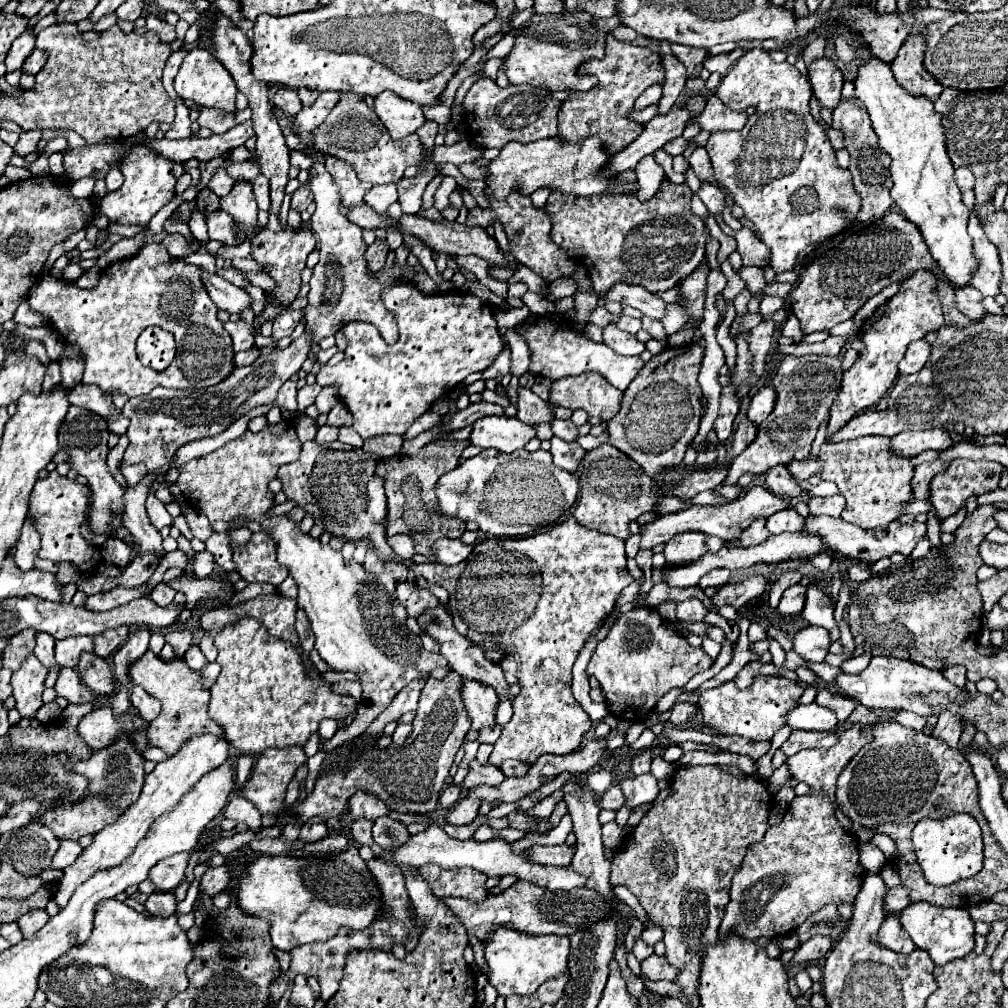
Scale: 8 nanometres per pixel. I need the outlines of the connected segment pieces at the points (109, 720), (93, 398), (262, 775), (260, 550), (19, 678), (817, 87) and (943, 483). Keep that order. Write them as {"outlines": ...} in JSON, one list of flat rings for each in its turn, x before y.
{"outlines":[[[94,708,90,714,86,714,84,718,80,718,78,722,78,736,92,748,92,750,100,750,100,748,106,748,120,730,126,730,138,752,142,752,146,748,146,734,140,734,136,732,136,728,132,726,128,714,124,714,122,720,116,720,112,716,112,710,110,708]],[[78,384,68,392,68,400,74,406,80,408,88,408,100,416,104,416,108,420,108,428,110,432,116,434,124,434,128,428,128,420,122,416,122,412,112,404,112,396,102,392,98,386,86,386,86,384]],[[294,746,294,748,268,748,264,750,264,754,258,758,256,766,254,766,254,774,250,776,250,780,244,784,242,788,242,796,246,800,250,800,262,814,284,814,284,810,288,810,284,806,284,794,286,794,286,786,288,782,294,778,296,770,306,762,306,754,300,746]],[[266,532,252,534,252,538,246,546,236,548,234,550,234,562,238,566,240,576,246,582,270,582,274,586,280,586,284,582,284,578,288,576,288,568,284,568,282,564,276,564,276,544,272,544,272,540,268,540]],[[32,654,24,660,22,668,12,674,12,696,16,698,16,710,22,718,34,718,42,706,46,674,48,670]],[[826,56,816,58,808,66,808,78,816,98,820,100,820,106,826,106,830,110,836,108,840,102,840,90,844,84,842,72,838,70,836,62]],[[952,460,950,468,936,474,930,482,930,502,938,512,938,518,944,520,952,514,956,514,960,508,966,506,966,500,970,496,980,496,986,492,992,492,998,488,1000,476,1002,476,1004,466,1000,462,992,462,992,460]]]}

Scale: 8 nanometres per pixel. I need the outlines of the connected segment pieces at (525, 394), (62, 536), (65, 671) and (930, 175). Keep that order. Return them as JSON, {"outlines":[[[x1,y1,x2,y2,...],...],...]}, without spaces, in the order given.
{"outlines":[[[518,386,518,414,516,414,518,420,536,424,536,422,550,422,552,416,554,416,552,410,548,410,548,406,542,398,538,398,534,392,530,392,530,388]],[[52,470,46,478,36,480,32,494,30,494,30,516,34,522,34,528,40,532,40,558,48,558,54,562,70,562,78,566,80,570,88,572,90,562,94,558,94,548,82,538,80,524,86,520,88,514,88,502,90,492,86,484,78,484,76,480,70,480,68,476,60,476,56,470]],[[62,668,54,688,58,696,64,696,70,704,82,704,82,702,94,704,96,702,96,696,88,688,84,688,84,682,80,680,74,668]],[[872,54,862,58,860,68,856,70,854,88,856,98,870,114,880,150,892,158,890,172,894,186,890,196,894,204,922,230,932,258,938,262,950,284,966,286,976,268,972,238,966,232,970,210,964,206,960,188,954,182,954,166,946,154,946,139,938,112,928,98,904,92,892,76,890,64,882,64,882,60]]]}

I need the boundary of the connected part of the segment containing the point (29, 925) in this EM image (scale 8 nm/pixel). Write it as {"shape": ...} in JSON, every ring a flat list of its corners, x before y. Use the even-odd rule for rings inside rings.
{"shape":[[30,910,28,914,24,914,20,920,18,920,18,926,20,926,20,932,24,938,32,936,34,932,38,932,46,922,48,922,48,914,46,910]]}

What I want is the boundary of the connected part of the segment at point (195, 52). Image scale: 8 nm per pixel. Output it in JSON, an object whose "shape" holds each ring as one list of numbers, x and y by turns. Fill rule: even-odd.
{"shape":[[192,48,186,54,186,58,176,74,174,88,182,100,190,98,192,102,196,102,200,106,212,106,212,108,220,108,226,112,236,112,236,104,234,104,236,92,238,92,236,82,232,80,232,76,228,76,228,70,206,48],[188,80,192,80,192,82,188,82]]}

